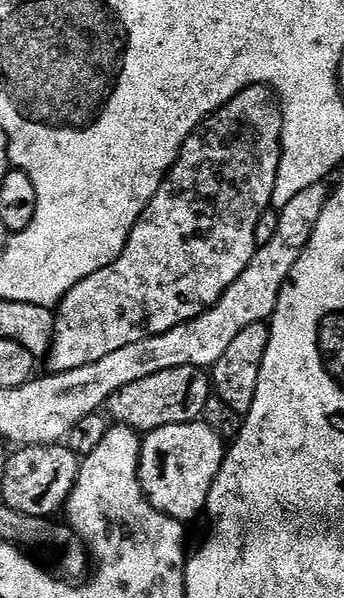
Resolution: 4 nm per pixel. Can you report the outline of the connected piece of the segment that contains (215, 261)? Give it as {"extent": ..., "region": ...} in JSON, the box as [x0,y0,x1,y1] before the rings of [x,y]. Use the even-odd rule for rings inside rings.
{"extent":[49,83,282,371],"region":[[[252,83],[237,91],[232,99],[227,100],[226,105],[217,109],[211,115],[206,116],[199,124],[197,130],[187,138],[177,161],[169,169],[169,173],[161,181],[157,193],[147,202],[147,207],[141,213],[137,225],[129,233],[129,241],[125,249],[105,269],[97,269],[85,281],[73,285],[69,293],[59,302],[55,311],[55,336],[49,362],[50,370],[68,371],[69,369],[81,369],[85,365],[93,365],[93,361],[101,361],[101,357],[109,357],[109,353],[117,353],[117,349],[125,349],[125,345],[133,345],[133,341],[141,341],[145,337],[153,337],[161,333],[169,333],[178,323],[189,321],[197,317],[202,311],[208,311],[215,306],[216,301],[245,273],[249,261],[255,256],[255,234],[257,233],[257,221],[261,221],[261,213],[265,213],[272,206],[274,185],[277,182],[278,163],[282,157],[282,109],[278,98],[270,87],[262,83]]]}

